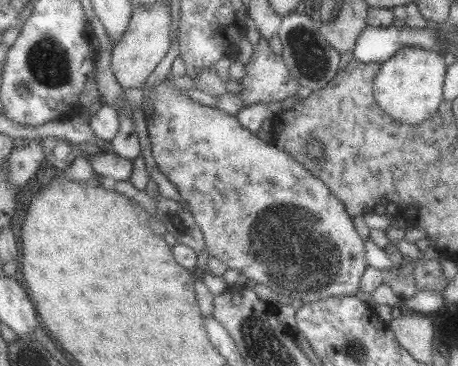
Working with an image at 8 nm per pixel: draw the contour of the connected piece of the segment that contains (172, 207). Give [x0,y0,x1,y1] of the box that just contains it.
[144,179,207,254]

